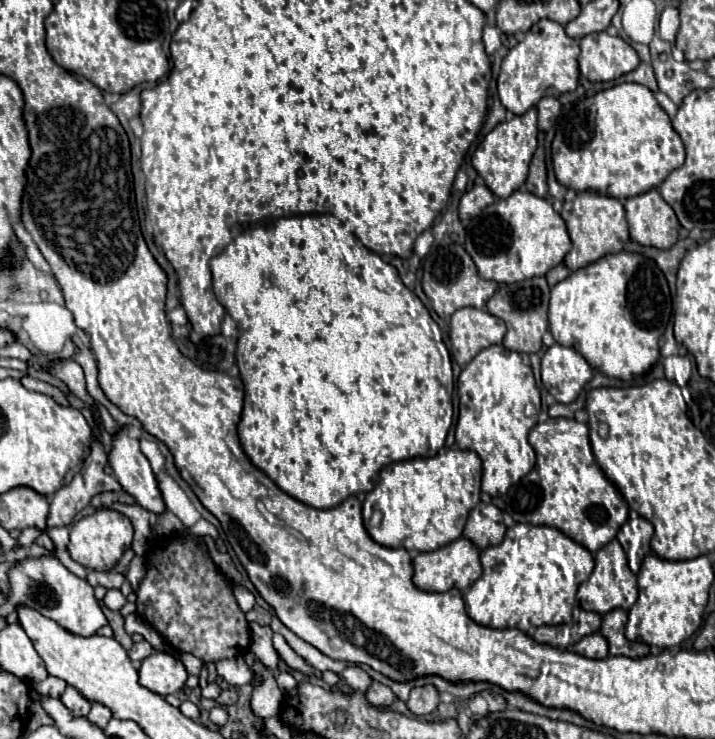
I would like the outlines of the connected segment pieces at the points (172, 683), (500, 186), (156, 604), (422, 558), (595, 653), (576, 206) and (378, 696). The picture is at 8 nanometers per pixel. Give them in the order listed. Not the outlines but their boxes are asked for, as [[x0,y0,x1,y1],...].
[[140,652,188,696],[472,108,536,198],[136,534,250,662],[412,538,482,592],[572,634,608,660],[560,192,628,272],[366,682,396,708]]

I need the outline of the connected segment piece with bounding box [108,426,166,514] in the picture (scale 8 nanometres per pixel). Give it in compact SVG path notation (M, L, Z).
M128 426L118 428L118 434L112 438L108 464L122 488L132 494L142 508L154 514L166 510L150 462L142 456L138 440L130 438Z

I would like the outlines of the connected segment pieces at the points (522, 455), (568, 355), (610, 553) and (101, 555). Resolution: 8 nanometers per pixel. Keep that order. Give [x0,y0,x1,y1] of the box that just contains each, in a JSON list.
[[456,346,540,496],[542,344,592,402],[578,540,638,614],[68,508,132,572]]

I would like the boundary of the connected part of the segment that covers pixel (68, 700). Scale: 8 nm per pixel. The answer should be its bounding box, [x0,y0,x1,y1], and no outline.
[62,686,90,716]

